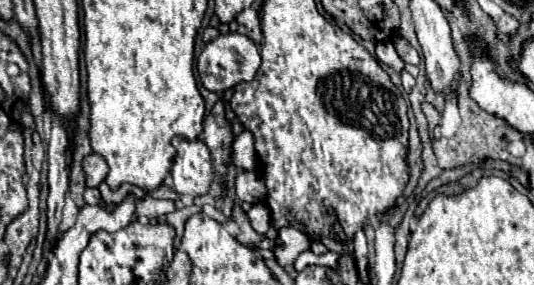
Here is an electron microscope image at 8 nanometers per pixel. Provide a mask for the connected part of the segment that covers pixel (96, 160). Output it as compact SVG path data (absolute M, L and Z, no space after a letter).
M92 153L84 159L84 173L86 173L86 185L98 187L108 175L108 163L104 161L102 155Z

